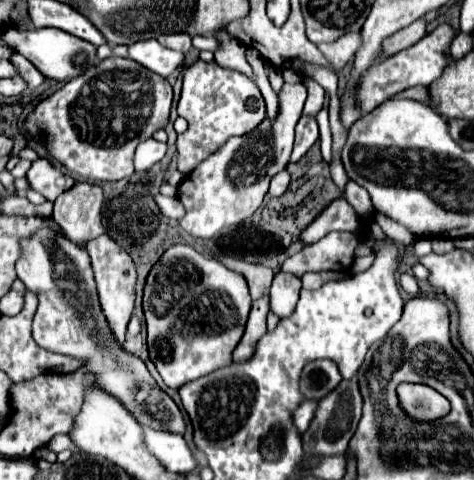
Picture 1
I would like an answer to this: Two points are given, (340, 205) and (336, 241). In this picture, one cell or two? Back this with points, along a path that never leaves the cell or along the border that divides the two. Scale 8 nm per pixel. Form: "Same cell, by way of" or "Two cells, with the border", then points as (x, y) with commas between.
Two cells, with the border (305, 246), (318, 242), (323, 236), (334, 231), (354, 233), (361, 231)

